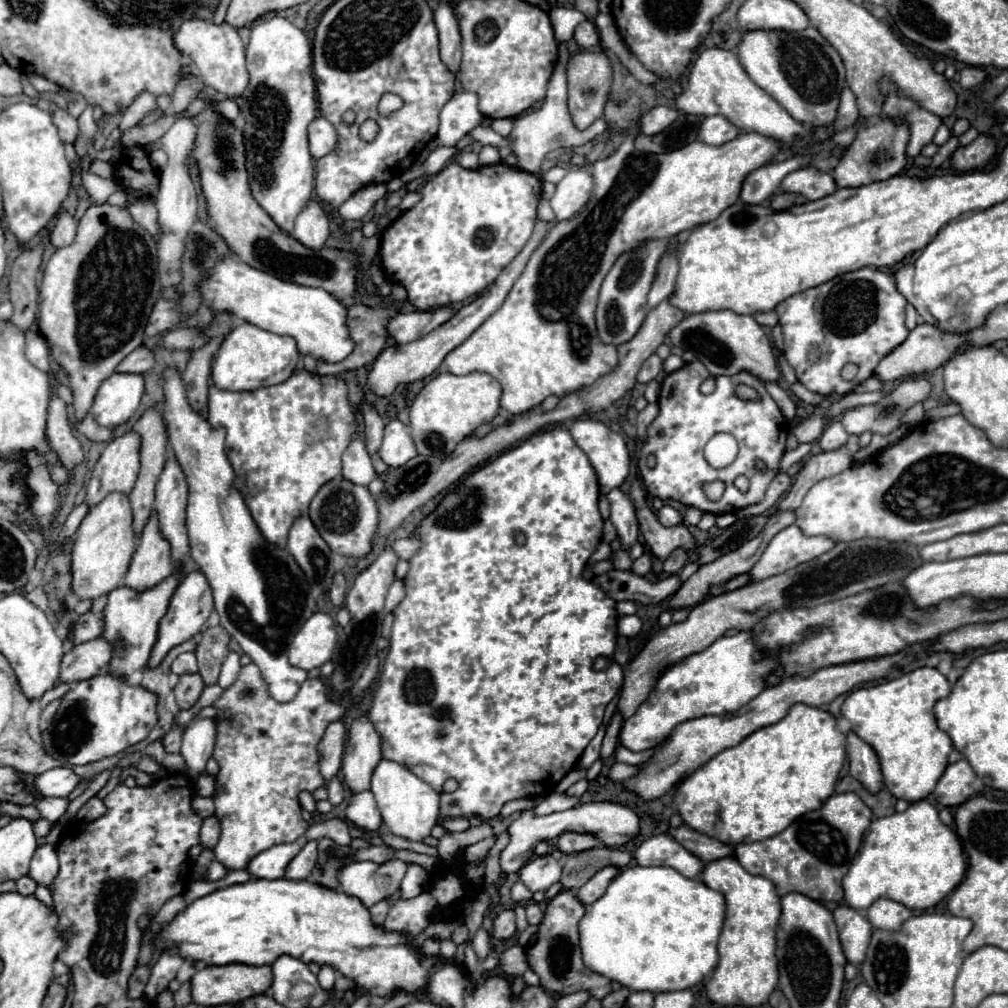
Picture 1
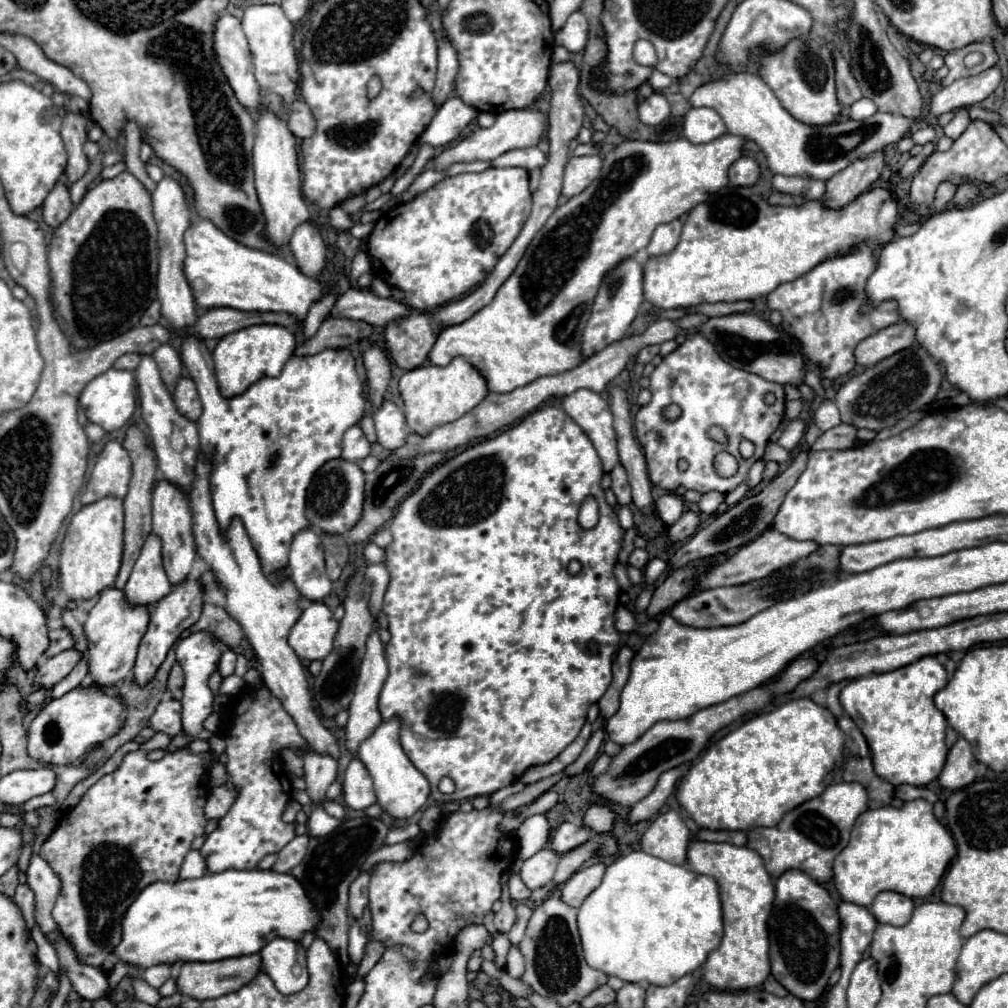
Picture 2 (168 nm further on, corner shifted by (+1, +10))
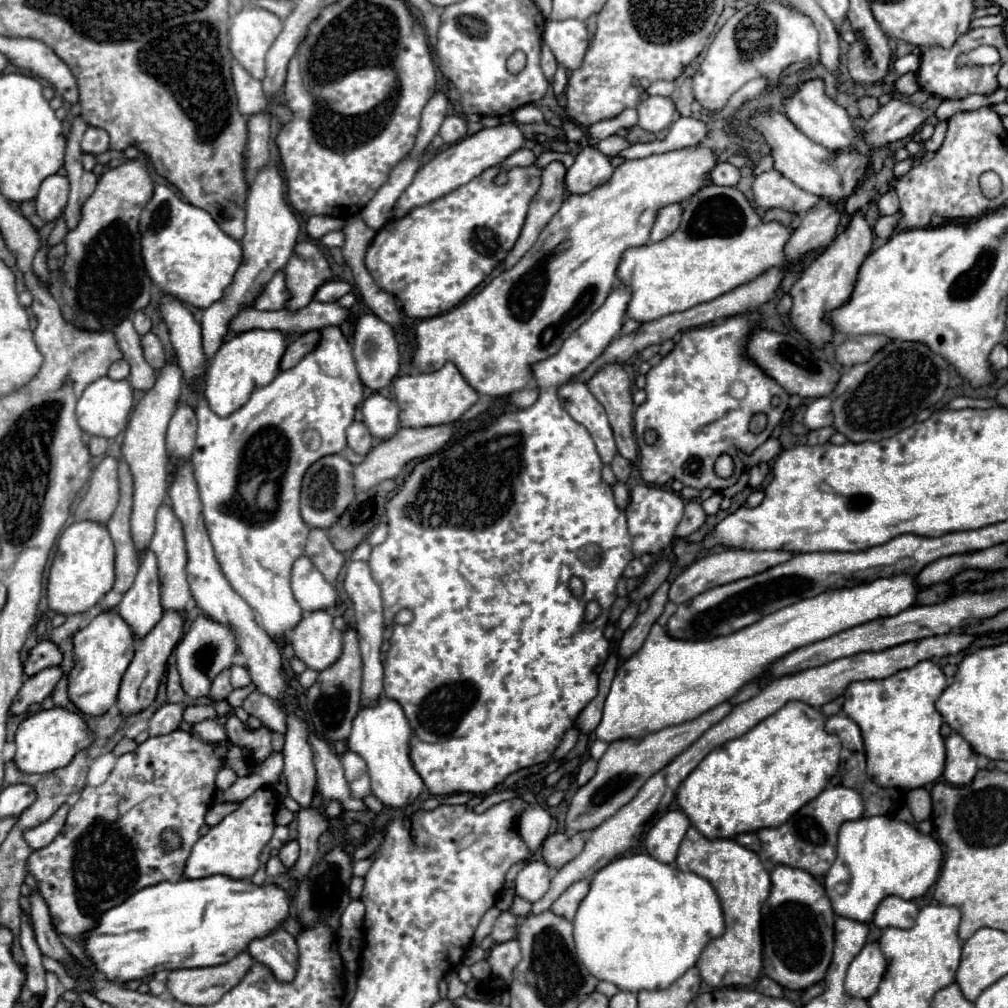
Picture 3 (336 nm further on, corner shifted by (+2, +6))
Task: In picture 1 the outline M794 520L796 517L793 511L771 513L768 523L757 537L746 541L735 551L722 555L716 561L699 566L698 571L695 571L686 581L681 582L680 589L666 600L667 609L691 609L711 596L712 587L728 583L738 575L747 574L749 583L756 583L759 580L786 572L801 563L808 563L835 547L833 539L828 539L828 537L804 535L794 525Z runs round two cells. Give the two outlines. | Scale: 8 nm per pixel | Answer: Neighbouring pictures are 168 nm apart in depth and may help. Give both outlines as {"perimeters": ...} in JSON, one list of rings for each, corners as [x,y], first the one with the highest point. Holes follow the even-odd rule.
{"perimeters":[[[[793,511],[771,513],[768,523],[766,523],[766,526],[757,537],[750,539],[750,541],[746,541],[744,545],[741,545],[735,551],[730,551],[725,555],[722,555],[722,557],[719,557],[716,561],[699,566],[698,571],[695,571],[692,576],[686,579],[686,581],[681,582],[680,589],[666,600],[667,609],[691,609],[711,596],[712,587],[728,583],[728,581],[731,581],[734,577],[738,577],[738,575],[748,574],[750,569],[752,569],[758,559],[760,559],[763,551],[768,547],[770,540],[772,540],[776,534],[780,533],[780,531],[794,524],[794,520],[796,520],[796,517]]],[[[792,524],[770,540],[760,559],[747,574],[749,583],[768,579],[801,563],[808,563],[833,547],[835,547],[833,539],[823,536],[806,536]]]]}

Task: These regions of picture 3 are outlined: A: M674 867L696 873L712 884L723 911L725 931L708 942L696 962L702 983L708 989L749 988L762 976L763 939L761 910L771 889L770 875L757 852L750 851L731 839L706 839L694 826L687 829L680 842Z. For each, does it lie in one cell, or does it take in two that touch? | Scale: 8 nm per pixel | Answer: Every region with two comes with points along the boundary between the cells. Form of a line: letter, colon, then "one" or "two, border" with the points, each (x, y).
A: one

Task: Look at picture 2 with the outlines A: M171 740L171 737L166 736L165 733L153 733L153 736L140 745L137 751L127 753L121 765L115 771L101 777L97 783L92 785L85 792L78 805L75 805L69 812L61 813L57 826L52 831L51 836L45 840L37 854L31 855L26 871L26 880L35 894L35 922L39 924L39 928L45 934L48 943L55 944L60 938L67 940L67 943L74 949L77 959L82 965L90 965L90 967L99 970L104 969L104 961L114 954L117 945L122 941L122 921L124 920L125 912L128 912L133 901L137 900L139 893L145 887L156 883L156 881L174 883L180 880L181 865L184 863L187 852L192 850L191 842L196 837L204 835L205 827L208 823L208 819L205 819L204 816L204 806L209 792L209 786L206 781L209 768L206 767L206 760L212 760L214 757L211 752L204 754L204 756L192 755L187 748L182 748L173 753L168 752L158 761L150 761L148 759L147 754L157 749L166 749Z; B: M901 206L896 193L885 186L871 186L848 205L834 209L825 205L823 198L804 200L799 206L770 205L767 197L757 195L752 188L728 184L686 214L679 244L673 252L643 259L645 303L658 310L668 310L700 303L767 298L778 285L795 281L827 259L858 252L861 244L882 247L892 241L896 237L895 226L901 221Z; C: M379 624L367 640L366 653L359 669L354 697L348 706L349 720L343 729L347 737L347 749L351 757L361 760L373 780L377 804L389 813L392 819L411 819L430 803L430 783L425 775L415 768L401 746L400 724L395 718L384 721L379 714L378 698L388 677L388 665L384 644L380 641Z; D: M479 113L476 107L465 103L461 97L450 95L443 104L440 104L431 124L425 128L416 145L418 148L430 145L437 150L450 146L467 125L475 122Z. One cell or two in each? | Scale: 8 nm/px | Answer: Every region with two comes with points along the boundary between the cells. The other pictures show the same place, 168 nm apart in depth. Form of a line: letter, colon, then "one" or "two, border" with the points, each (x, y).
A: two, border (37, 852), (46, 860), (60, 879), (59, 892), (51, 910), (55, 928), (45, 934)
B: one
C: two, border (382, 720), (358, 747), (355, 756)
D: one

